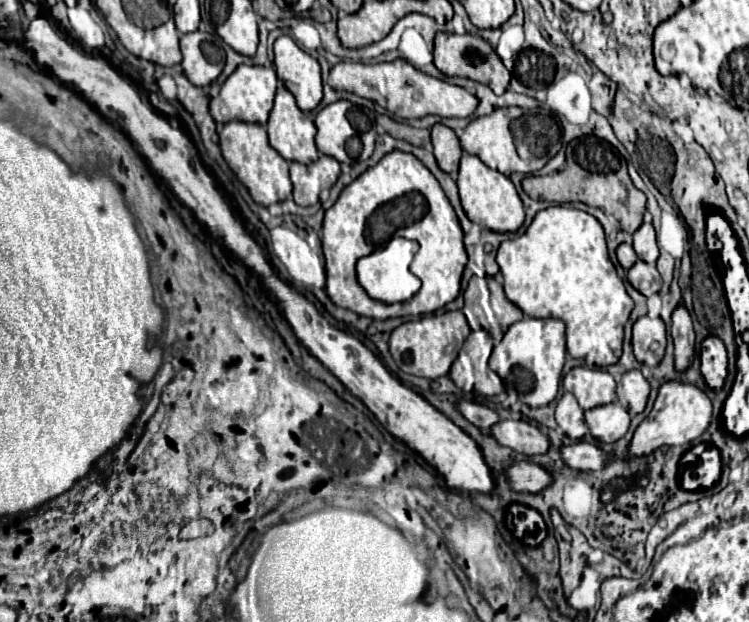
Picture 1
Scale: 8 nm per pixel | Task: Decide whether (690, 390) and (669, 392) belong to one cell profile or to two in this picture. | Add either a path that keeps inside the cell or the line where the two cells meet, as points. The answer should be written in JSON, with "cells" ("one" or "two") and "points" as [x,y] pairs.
{"cells":"one","points":[[680,395]]}

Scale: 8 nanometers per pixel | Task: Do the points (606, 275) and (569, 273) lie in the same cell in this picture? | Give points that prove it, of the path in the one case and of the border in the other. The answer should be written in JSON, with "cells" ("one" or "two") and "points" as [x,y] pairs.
{"cells":"one","points":[[588,272]]}

